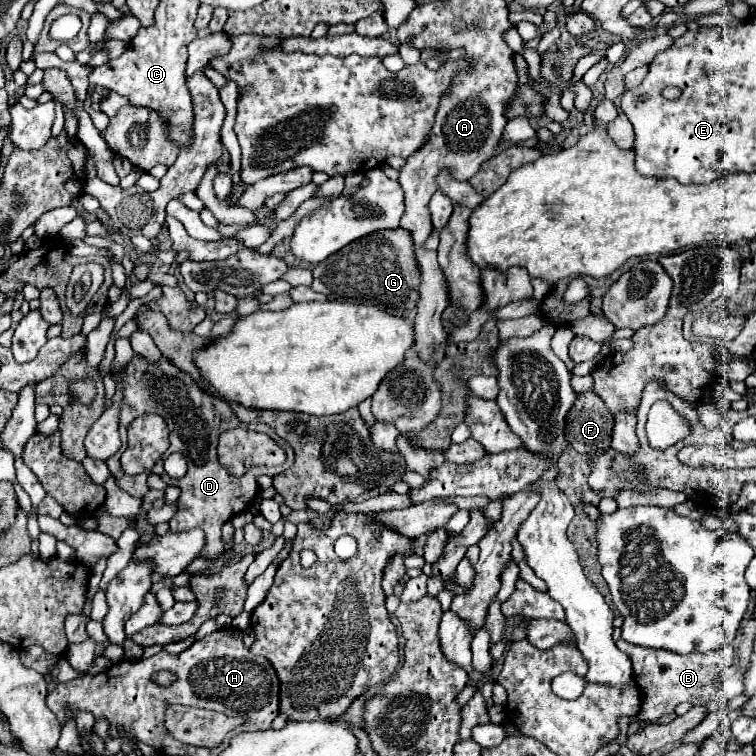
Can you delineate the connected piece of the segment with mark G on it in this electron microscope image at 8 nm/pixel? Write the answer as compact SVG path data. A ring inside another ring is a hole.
M384 229L378 233L370 233L366 237L360 237L358 241L352 241L346 245L346 249L340 249L338 253L330 255L326 261L318 263L314 267L314 283L312 289L318 293L324 293L328 299L348 299L354 303L374 303L394 313L414 311L418 303L418 267L414 265L414 249L412 249L412 237L406 229Z

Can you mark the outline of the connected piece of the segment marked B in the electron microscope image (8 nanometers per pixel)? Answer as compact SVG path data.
M620 639L616 645L624 653L628 653L632 661L634 679L640 689L640 701L642 701L638 719L648 719L648 721L658 721L666 715L672 715L676 705L684 701L692 705L706 705L710 699L718 699L714 679L722 673L724 667L730 667L734 661L730 645L720 651L692 653L692 655L678 655L672 651L664 651L664 649L636 647L636 645L626 643L624 639Z

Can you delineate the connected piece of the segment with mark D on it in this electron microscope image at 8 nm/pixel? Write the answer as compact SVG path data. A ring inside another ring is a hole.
M134 355L122 371L118 371L118 373L112 371L112 379L114 379L114 383L122 385L122 403L120 403L122 446L118 453L114 453L106 461L108 469L114 473L118 485L126 493L133 497L143 498L148 492L145 490L145 487L148 489L148 473L130 477L130 475L122 473L122 469L120 469L120 457L128 447L128 425L134 417L142 415L146 411L152 411L152 413L158 413L160 417L164 417L170 423L168 425L170 427L170 447L166 451L166 457L172 451L182 451L182 453L186 453L186 459L188 459L188 473L182 479L174 479L164 471L162 465L164 465L166 457L162 457L158 461L158 465L154 465L154 471L152 471L152 473L158 473L168 485L176 485L182 491L180 503L178 503L178 513L170 521L170 527L174 531L188 531L188 529L200 527L206 533L206 549L202 551L202 555L204 557L220 557L222 555L222 525L230 517L246 511L252 505L252 499L258 493L256 477L260 475L260 471L258 471L258 467L250 467L248 473L244 473L242 477L234 477L218 463L216 445L218 445L218 437L220 437L222 429L234 429L238 425L240 427L246 427L246 425L242 421L238 421L238 417L234 417L234 413L226 405L226 401L206 395L196 385L196 381L188 373L178 369L168 357L162 357L160 361L148 361L142 355Z

